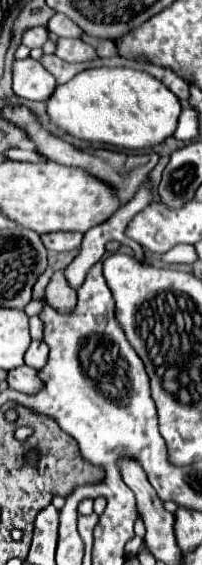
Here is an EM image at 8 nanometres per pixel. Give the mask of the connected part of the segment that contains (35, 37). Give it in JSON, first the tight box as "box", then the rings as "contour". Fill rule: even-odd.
{"box":[21,28,47,48],"contour":[[[29,28],[23,32],[21,44],[29,46],[29,48],[41,48],[47,42],[47,28]]]}

